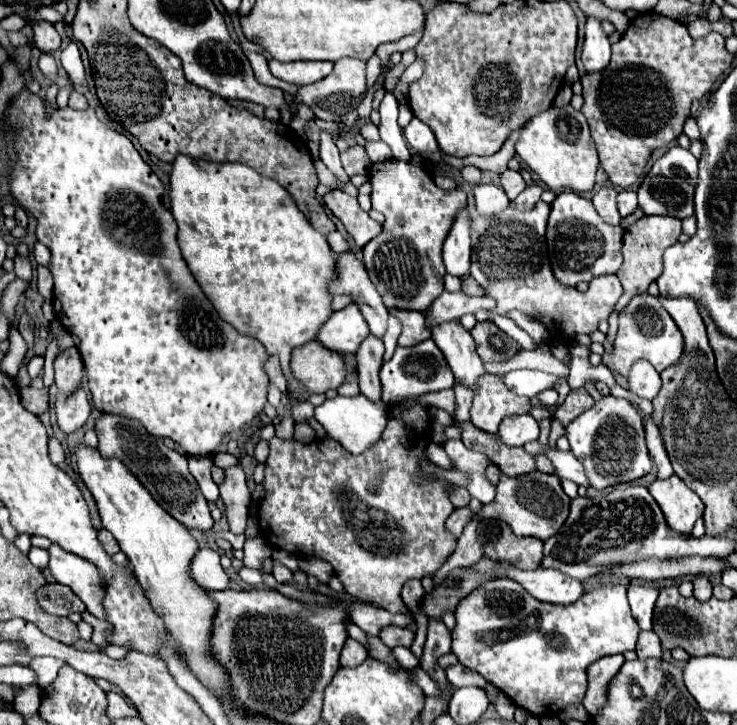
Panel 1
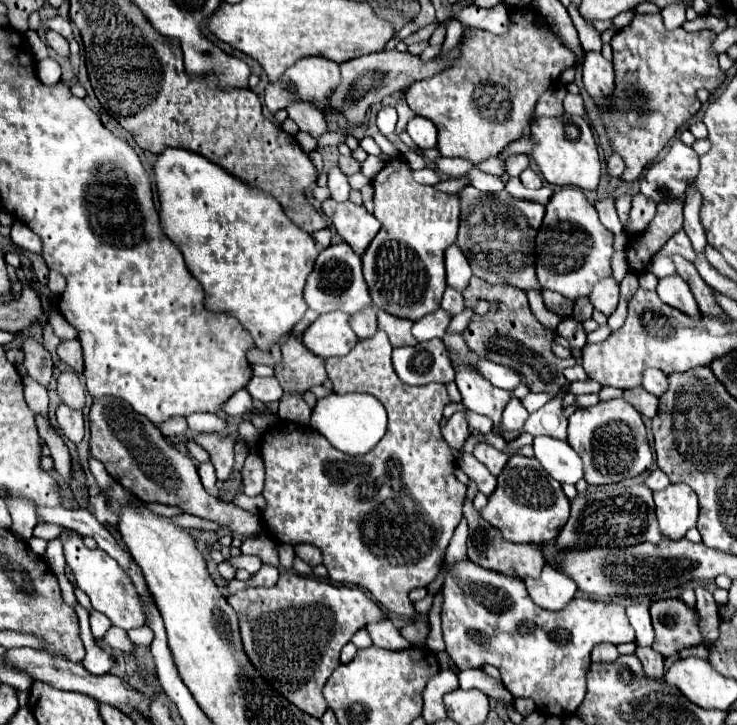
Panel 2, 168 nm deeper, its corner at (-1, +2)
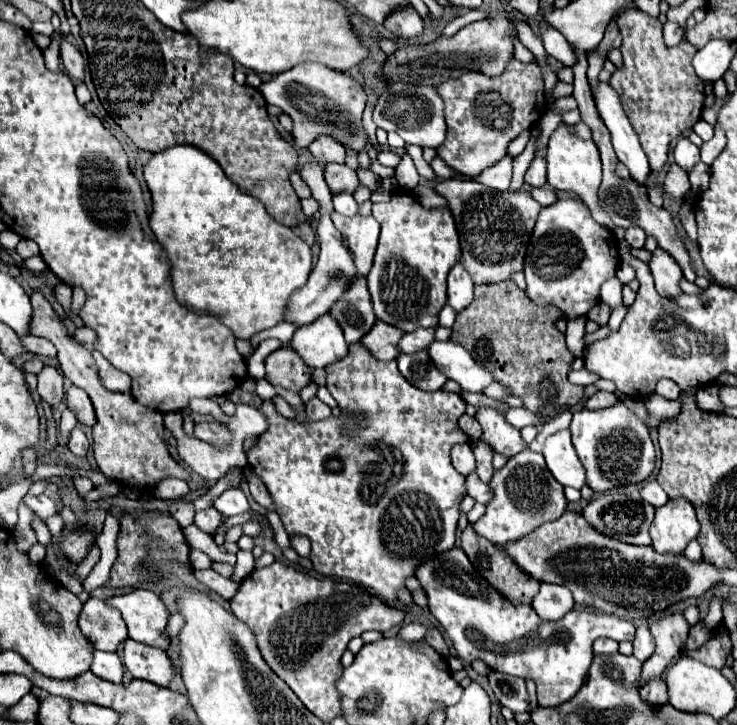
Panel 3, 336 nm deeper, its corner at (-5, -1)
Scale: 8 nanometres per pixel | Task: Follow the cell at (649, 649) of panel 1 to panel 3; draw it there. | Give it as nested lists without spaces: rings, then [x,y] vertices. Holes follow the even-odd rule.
[[[652,680],[644,688],[640,688],[642,700],[650,702],[650,706],[664,706],[668,702],[666,694],[666,684],[662,680]]]

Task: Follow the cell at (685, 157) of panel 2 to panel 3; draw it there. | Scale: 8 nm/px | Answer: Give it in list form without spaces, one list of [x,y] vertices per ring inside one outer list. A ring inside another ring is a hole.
[[[680,138],[674,148],[674,158],[676,158],[678,166],[682,166],[686,172],[690,172],[692,166],[700,160],[700,150],[688,138]]]

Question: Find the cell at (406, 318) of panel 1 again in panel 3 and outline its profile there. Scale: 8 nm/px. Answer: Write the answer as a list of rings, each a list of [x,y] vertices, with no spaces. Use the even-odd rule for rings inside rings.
[[[376,320],[374,328],[360,340],[364,348],[370,348],[370,354],[378,360],[398,358],[398,340],[402,338],[402,330],[394,328],[382,320]]]

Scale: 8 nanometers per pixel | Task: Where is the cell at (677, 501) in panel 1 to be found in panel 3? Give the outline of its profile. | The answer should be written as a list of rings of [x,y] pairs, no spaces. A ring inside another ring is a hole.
[[[668,500],[666,506],[656,510],[656,518],[650,526],[652,548],[658,552],[682,554],[686,544],[694,540],[700,532],[700,524],[696,520],[694,506],[684,500]]]

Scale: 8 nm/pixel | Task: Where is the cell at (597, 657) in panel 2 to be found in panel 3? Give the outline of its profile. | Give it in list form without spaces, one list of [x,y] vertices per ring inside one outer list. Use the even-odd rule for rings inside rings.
[[[598,638],[594,642],[594,654],[614,654],[618,652],[618,642],[610,638]]]

